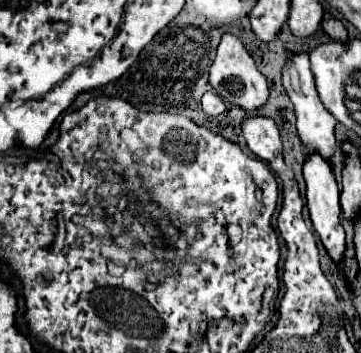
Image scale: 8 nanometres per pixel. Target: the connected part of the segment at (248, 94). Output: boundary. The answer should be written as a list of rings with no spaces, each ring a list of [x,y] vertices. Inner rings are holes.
[[[233,33],[221,35],[215,61],[211,63],[211,69],[209,69],[209,83],[215,89],[215,93],[219,97],[223,97],[223,101],[233,103],[237,107],[243,107],[245,111],[255,111],[269,97],[269,87],[265,85],[263,73],[257,69],[255,59],[249,55],[249,51],[241,43],[241,39]]]

